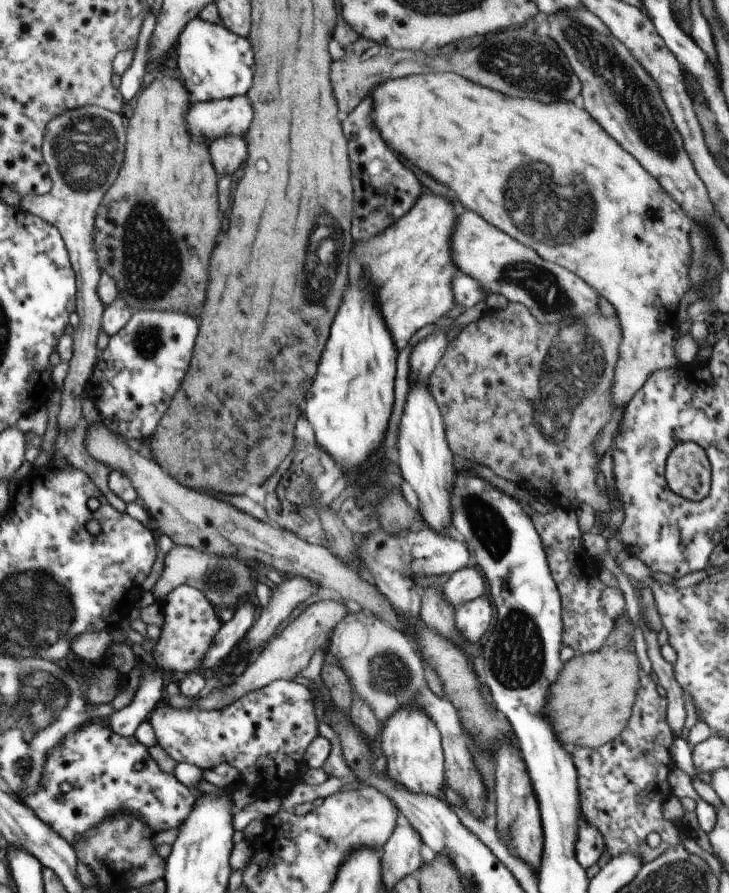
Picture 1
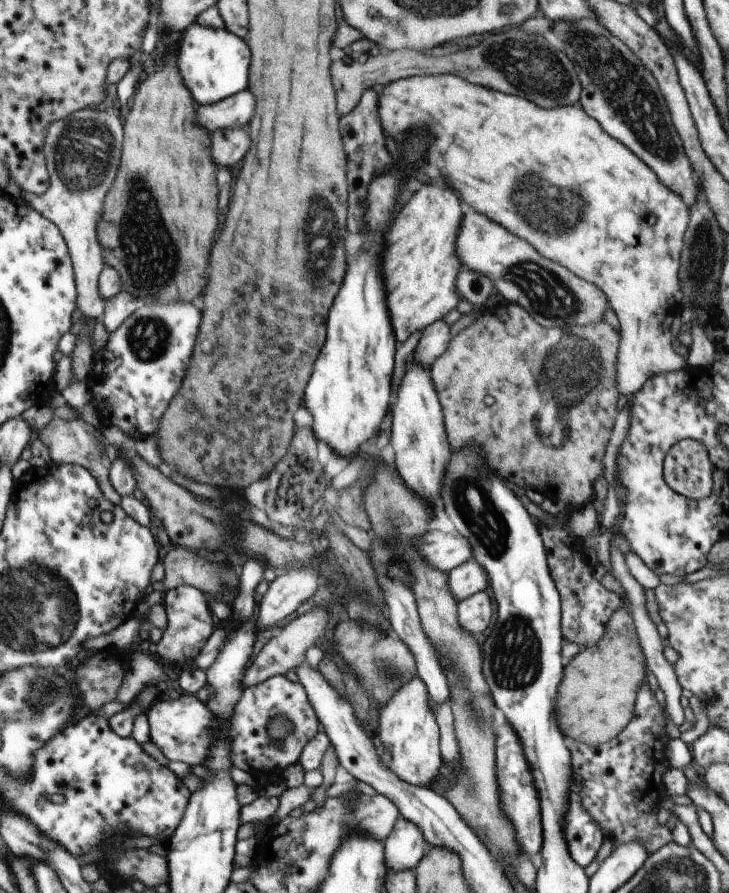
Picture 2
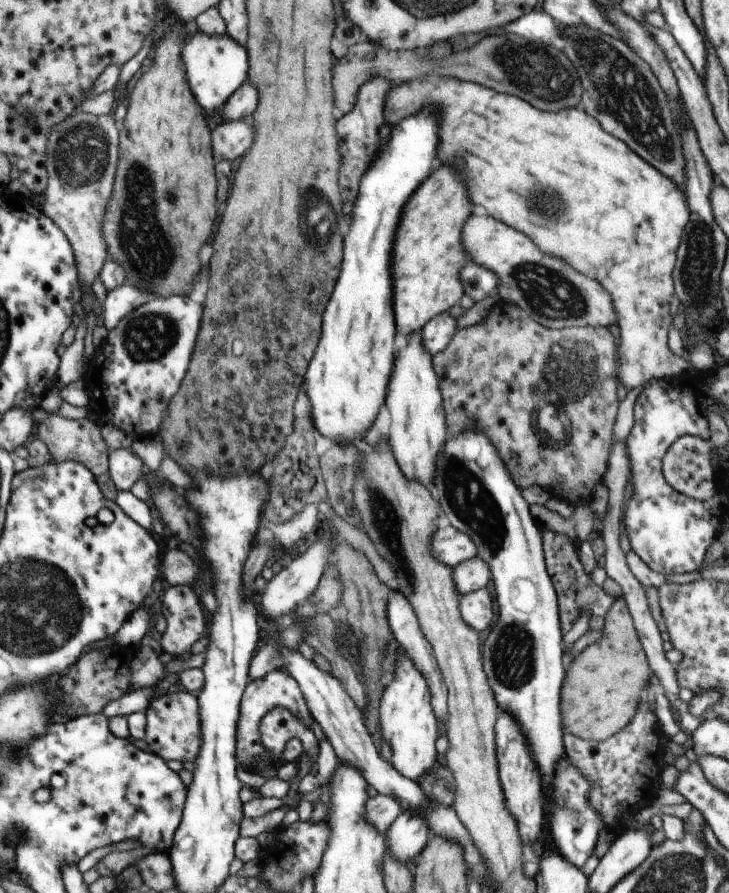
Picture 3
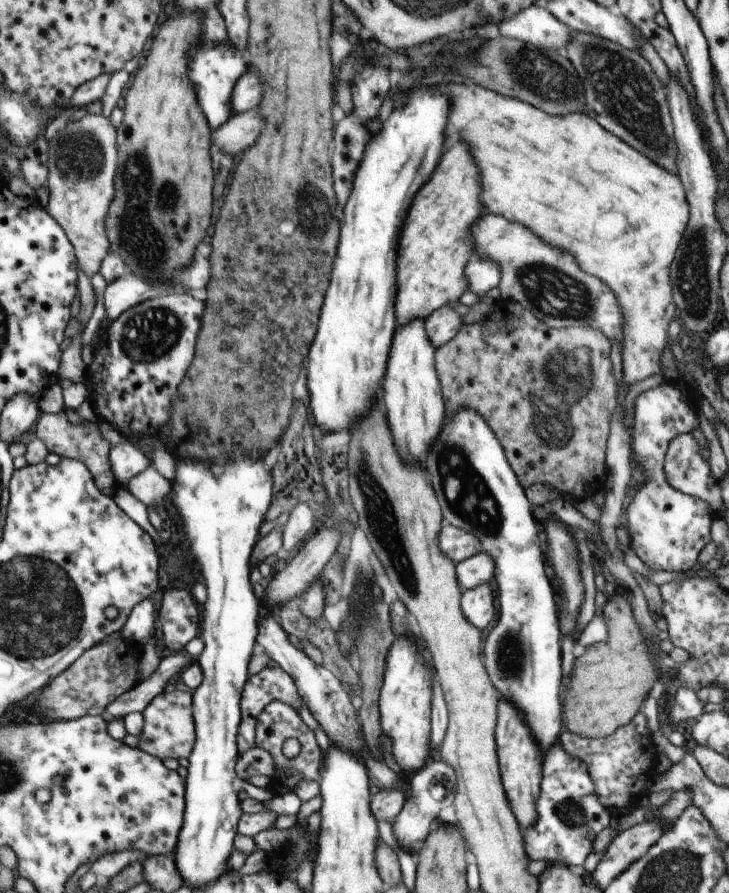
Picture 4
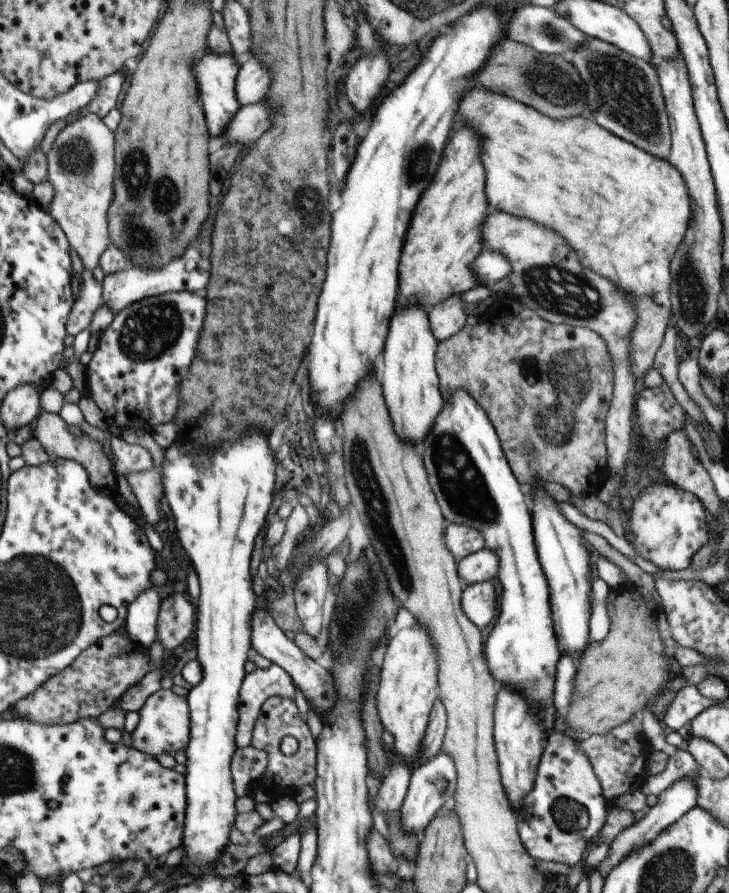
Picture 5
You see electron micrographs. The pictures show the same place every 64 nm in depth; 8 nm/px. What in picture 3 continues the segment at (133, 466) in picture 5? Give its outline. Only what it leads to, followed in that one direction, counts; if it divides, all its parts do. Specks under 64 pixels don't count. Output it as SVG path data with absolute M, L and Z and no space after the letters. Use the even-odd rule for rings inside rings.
M132 448L109 451L110 478L118 491L130 491L146 470L144 462Z

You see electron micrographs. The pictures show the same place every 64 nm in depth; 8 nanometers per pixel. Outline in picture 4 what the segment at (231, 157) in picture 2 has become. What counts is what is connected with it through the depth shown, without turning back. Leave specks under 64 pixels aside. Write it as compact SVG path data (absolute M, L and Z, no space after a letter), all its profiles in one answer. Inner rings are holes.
M250 110L244 114L235 114L227 123L216 128L212 142L220 147L222 154L238 154L256 142L262 128L264 118L260 118L260 112Z

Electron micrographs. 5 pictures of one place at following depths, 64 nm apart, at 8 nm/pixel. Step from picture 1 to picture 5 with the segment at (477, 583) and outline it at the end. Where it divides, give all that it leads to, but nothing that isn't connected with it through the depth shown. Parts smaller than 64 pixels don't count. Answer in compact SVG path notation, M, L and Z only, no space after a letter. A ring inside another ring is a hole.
M487 547L460 560L457 574L462 576L468 585L491 580L499 572L499 559L494 551Z

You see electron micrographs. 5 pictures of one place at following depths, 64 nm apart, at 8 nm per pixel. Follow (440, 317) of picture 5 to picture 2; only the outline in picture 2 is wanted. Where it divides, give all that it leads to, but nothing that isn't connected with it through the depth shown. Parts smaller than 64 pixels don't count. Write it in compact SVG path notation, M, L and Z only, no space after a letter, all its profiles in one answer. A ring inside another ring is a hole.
M440 319L423 328L418 345L411 354L413 361L422 364L424 368L430 368L440 355L446 352L450 344L453 337L450 327L443 319Z

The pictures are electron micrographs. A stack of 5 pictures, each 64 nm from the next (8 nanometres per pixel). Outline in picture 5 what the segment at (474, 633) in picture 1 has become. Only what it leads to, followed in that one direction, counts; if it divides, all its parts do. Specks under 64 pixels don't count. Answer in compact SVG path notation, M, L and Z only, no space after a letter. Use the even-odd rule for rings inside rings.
M492 582L469 585L461 593L462 611L480 631L494 620L496 601L496 588Z

